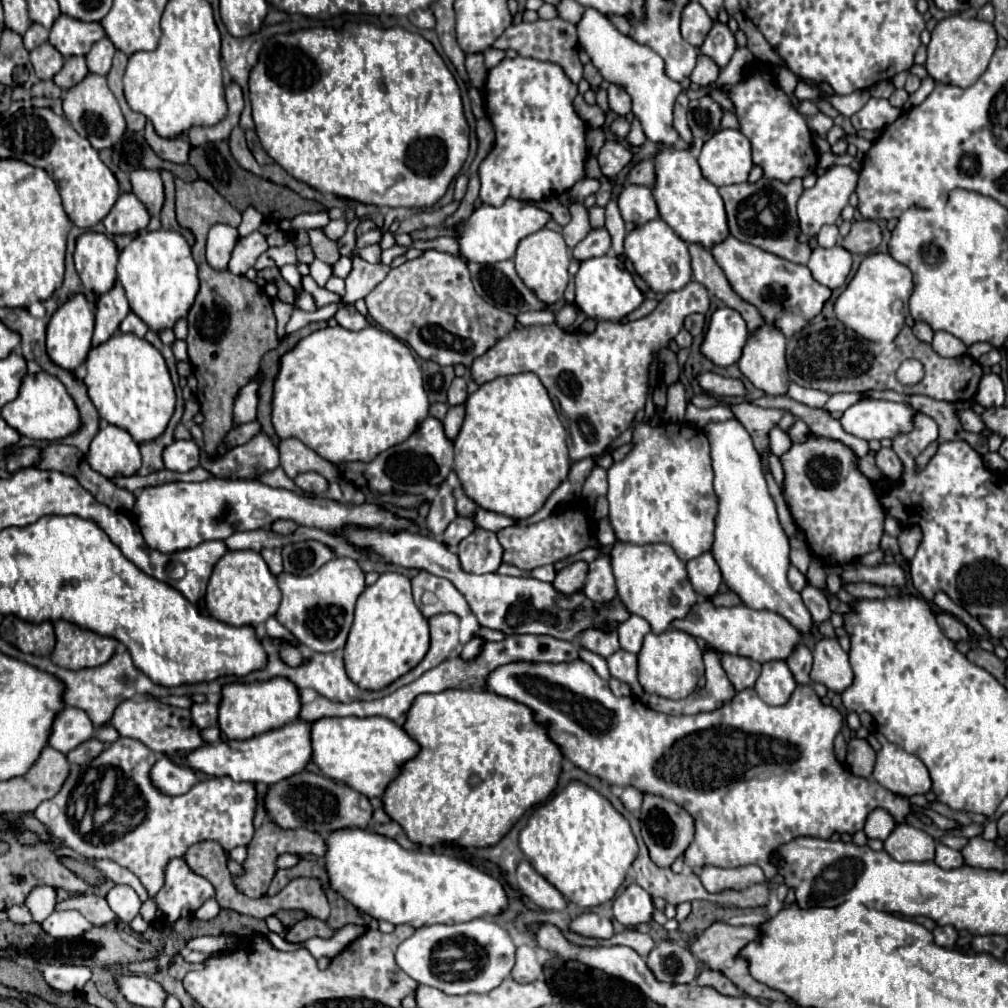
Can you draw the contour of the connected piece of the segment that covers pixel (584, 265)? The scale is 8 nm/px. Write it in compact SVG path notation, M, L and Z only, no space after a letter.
M602 255L582 261L574 277L574 283L576 283L576 307L592 319L598 317L608 321L620 321L628 313L638 309L640 303L644 301L644 295L636 287L632 275L626 271L624 263L614 255Z

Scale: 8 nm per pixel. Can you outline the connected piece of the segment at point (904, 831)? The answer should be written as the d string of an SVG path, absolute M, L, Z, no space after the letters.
M896 825L884 841L884 851L896 861L930 861L934 857L934 839L912 825Z

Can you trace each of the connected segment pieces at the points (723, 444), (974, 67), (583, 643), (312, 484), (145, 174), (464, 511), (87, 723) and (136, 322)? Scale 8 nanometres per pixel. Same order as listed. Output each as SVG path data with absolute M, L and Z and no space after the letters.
M736 419L708 423L704 433L710 441L714 493L718 497L718 511L714 517L716 529L710 553L722 571L724 583L728 589L738 593L744 605L750 609L766 609L778 613L802 635L810 633L814 625L812 617L802 597L790 589L786 579L786 571L790 567L788 537L778 521L776 505L762 475L760 453L756 451L750 433Z
M958 15L938 21L928 43L928 61L926 71L936 81L952 83L958 87L970 87L988 67L988 61L996 49L996 29L992 23L978 19L962 19Z
M588 629L584 631L580 637L578 637L578 645L596 653L596 655L602 655L602 657L610 657L612 653L616 653L620 649L620 643L618 643L618 635L616 631L610 631L610 633L602 633L598 629Z
M308 471L308 473L298 473L294 477L294 483L298 489L306 491L306 493L314 493L314 495L324 495L328 489L328 481L316 473L316 471Z
M136 169L130 173L132 193L144 203L150 215L158 215L164 203L164 187L158 171Z
M460 487L454 489L454 495L456 495L456 511L458 511L458 515L466 517L466 519L474 519L476 509L478 509L476 503L472 499L468 499Z
M64 707L54 721L48 745L62 753L70 753L80 743L88 741L92 737L92 733L94 733L94 725L92 725L90 717L86 717L86 713L82 713L82 709Z
M128 313L126 319L120 325L120 331L122 333L132 333L132 335L138 335L138 337L144 337L146 331L148 331L148 327L146 327L146 323L140 317L136 317L134 313Z

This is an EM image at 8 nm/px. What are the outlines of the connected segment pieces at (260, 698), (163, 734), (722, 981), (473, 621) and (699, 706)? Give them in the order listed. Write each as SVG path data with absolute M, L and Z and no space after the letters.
M284 677L270 679L266 683L232 683L222 689L218 727L228 739L250 739L260 733L280 729L282 725L296 721L300 713L300 693L292 681Z
M128 699L122 701L114 717L110 719L110 725L118 729L122 737L132 737L142 741L146 747L150 747L156 753L166 753L170 757L184 757L204 745L204 739L200 737L200 729L192 723L192 715L188 709L166 705L158 699Z
M702 969L700 975L696 977L696 985L710 985L722 995L732 995L732 997L740 995L738 987L728 977L724 977L720 971L714 971L714 969Z
M472 612L468 617L460 619L459 649L456 649L458 653L462 651L463 645L476 635L478 632L478 625L478 621Z
M708 649L708 653L704 653L706 685L700 691L696 691L680 701L644 693L642 703L654 711L668 713L668 715L696 715L700 711L714 711L718 707L722 707L736 695L736 689L728 681L726 671L722 669L718 657L720 657L720 653L716 653L714 649Z

